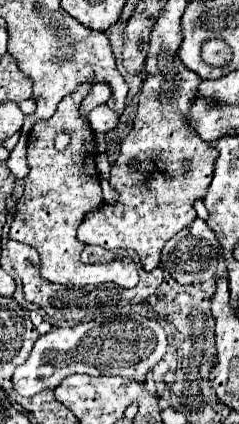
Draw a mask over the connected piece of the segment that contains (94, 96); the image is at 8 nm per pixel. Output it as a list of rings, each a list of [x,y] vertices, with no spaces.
[[[94,83],[92,91],[86,95],[86,99],[84,99],[82,105],[80,105],[82,115],[88,115],[94,107],[106,103],[110,97],[112,97],[112,89],[110,89],[108,83]]]

